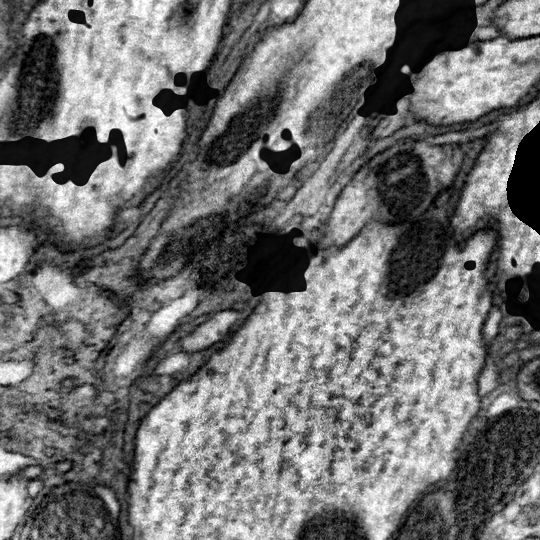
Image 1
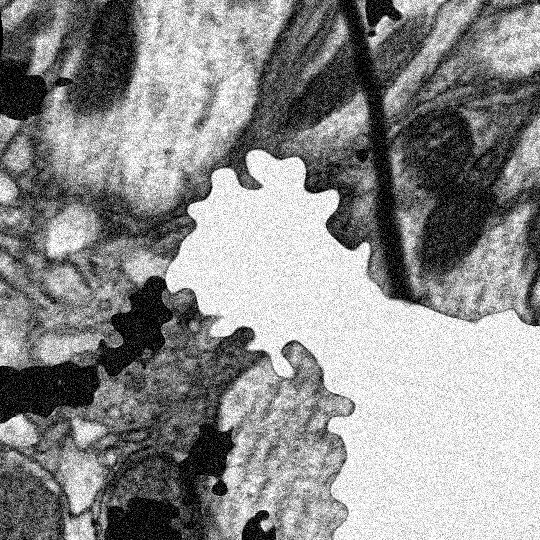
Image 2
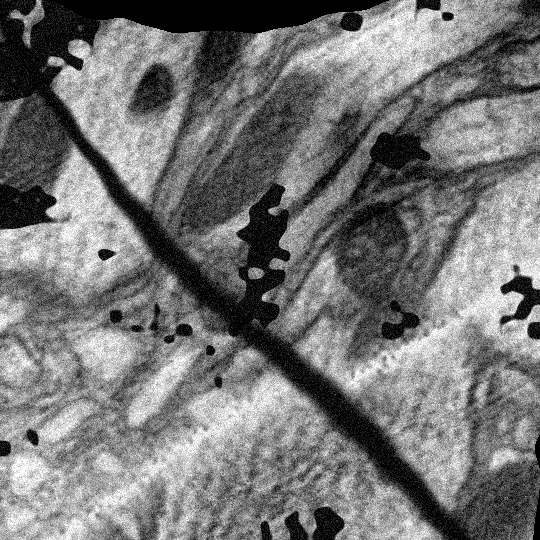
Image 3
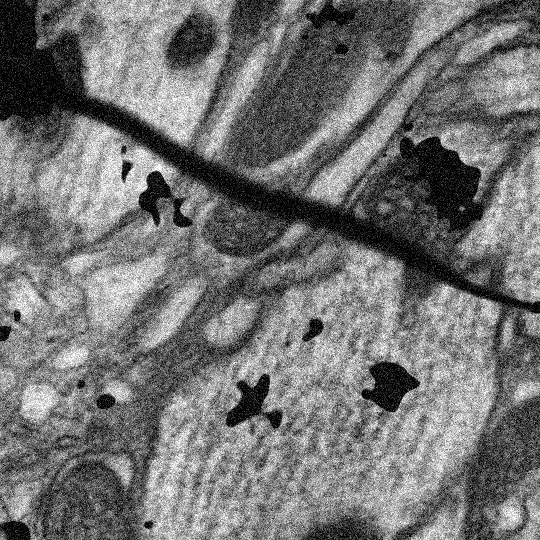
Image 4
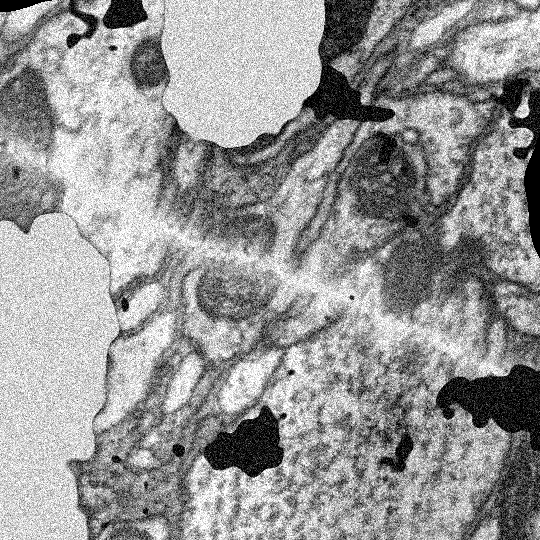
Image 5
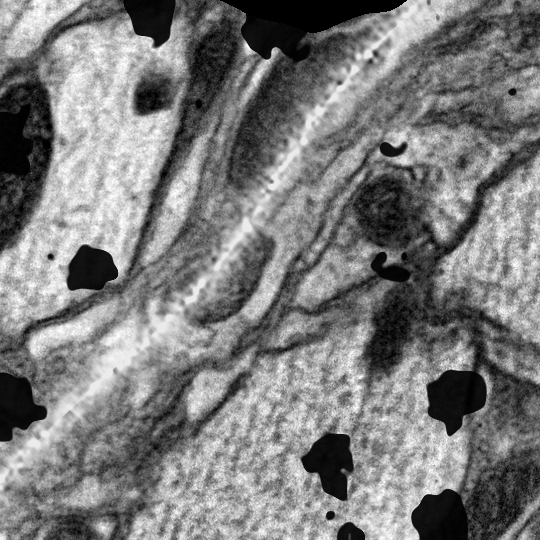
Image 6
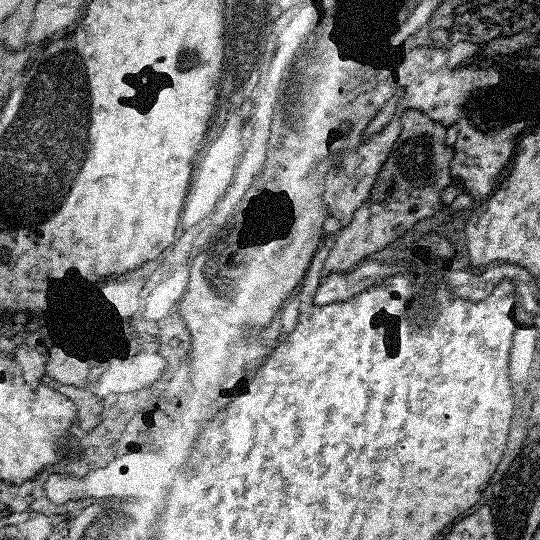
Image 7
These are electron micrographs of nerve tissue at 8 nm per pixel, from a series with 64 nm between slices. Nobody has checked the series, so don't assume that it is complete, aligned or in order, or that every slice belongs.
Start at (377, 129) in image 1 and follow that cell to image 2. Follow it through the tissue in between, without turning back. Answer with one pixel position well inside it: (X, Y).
(448, 72)

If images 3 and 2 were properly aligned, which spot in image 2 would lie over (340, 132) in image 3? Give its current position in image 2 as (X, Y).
(404, 34)

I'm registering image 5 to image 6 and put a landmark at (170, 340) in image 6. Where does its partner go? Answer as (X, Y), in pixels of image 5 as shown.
(205, 344)

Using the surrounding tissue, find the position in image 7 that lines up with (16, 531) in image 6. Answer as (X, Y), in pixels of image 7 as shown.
(57, 513)

